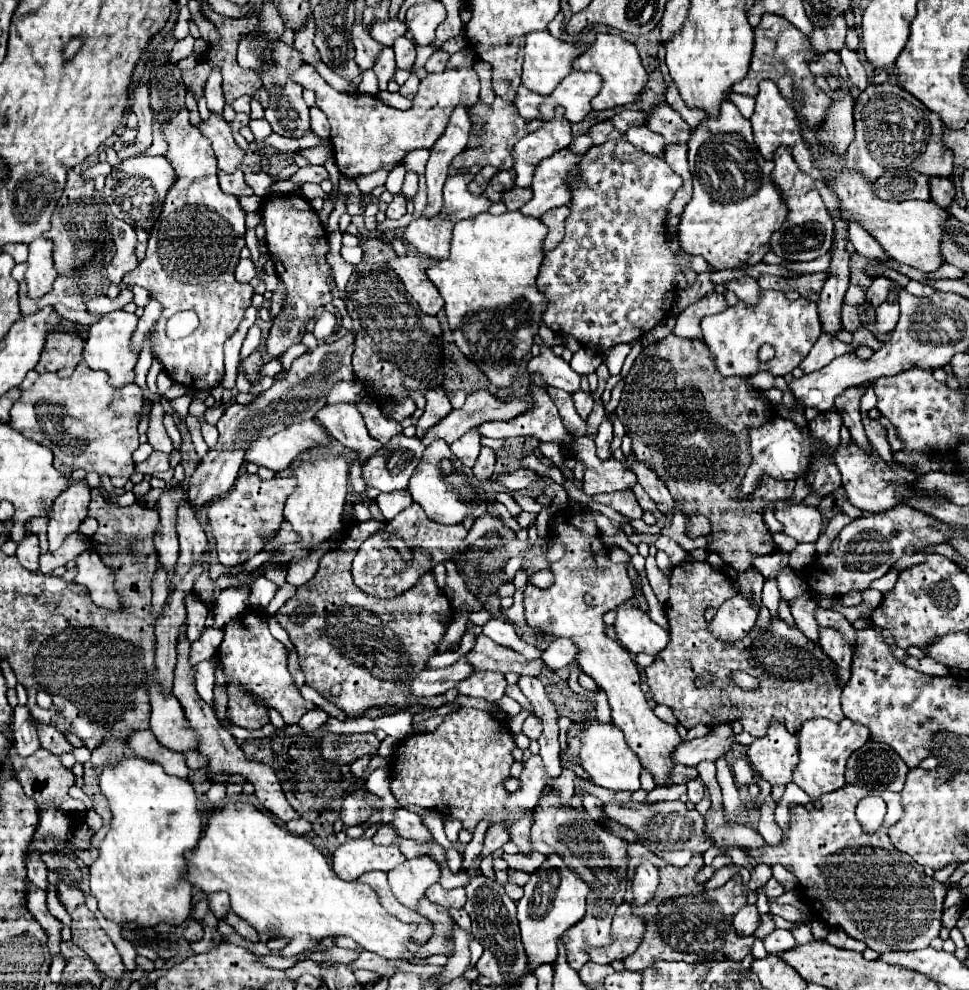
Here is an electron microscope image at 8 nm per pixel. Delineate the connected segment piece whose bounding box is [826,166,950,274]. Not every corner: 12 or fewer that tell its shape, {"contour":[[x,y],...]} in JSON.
{"contour":[[846,166],[826,186],[902,264],[936,272],[948,210],[882,202]]}

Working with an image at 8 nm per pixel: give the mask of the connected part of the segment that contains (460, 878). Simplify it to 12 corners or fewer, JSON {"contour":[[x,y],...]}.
{"contour":[[440,864],[444,888],[464,888],[470,876],[464,870],[450,872],[446,864]]}

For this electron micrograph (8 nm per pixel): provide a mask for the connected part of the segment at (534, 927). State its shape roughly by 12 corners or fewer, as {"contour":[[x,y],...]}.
{"contour":[[558,856],[530,876],[518,922],[530,970],[586,912],[590,886]]}

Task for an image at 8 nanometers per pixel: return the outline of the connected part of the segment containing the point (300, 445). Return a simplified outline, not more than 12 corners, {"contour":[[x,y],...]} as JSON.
{"contour":[[304,420],[258,438],[246,462],[280,472],[302,452],[328,446],[332,436]]}

